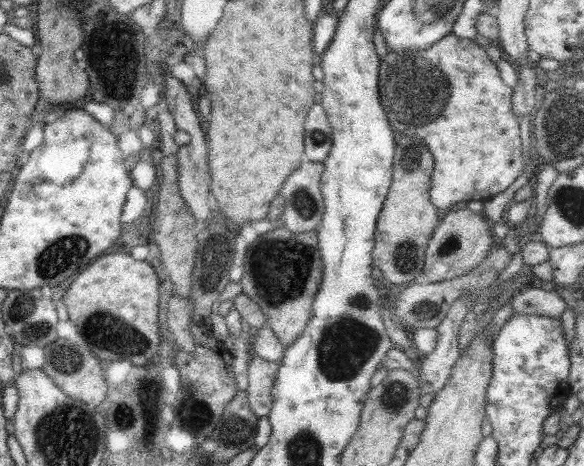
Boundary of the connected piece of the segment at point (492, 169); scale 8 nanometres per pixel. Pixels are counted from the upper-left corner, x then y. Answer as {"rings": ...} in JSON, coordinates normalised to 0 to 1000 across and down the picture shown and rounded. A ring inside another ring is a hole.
{"rings":[[[774,71],[757,79],[748,92],[738,97],[735,105],[700,105],[697,114],[663,114],[663,122],[656,122],[649,135],[649,206],[652,206],[652,225],[659,232],[659,245],[666,253],[666,266],[673,277],[682,277],[688,290],[693,285],[714,285],[711,292],[728,300],[728,313],[735,318],[735,326],[741,330],[743,363],[738,380],[740,393],[735,406],[735,421],[740,440],[745,440],[748,451],[772,448],[776,440],[786,433],[824,431],[830,433],[834,427],[858,414],[870,406],[885,382],[896,371],[897,343],[896,320],[892,311],[892,292],[889,285],[889,255],[882,251],[878,240],[878,219],[875,208],[878,193],[865,182],[865,176],[854,161],[854,150],[848,135],[841,131],[830,101],[820,99],[813,86],[789,84]]]}

